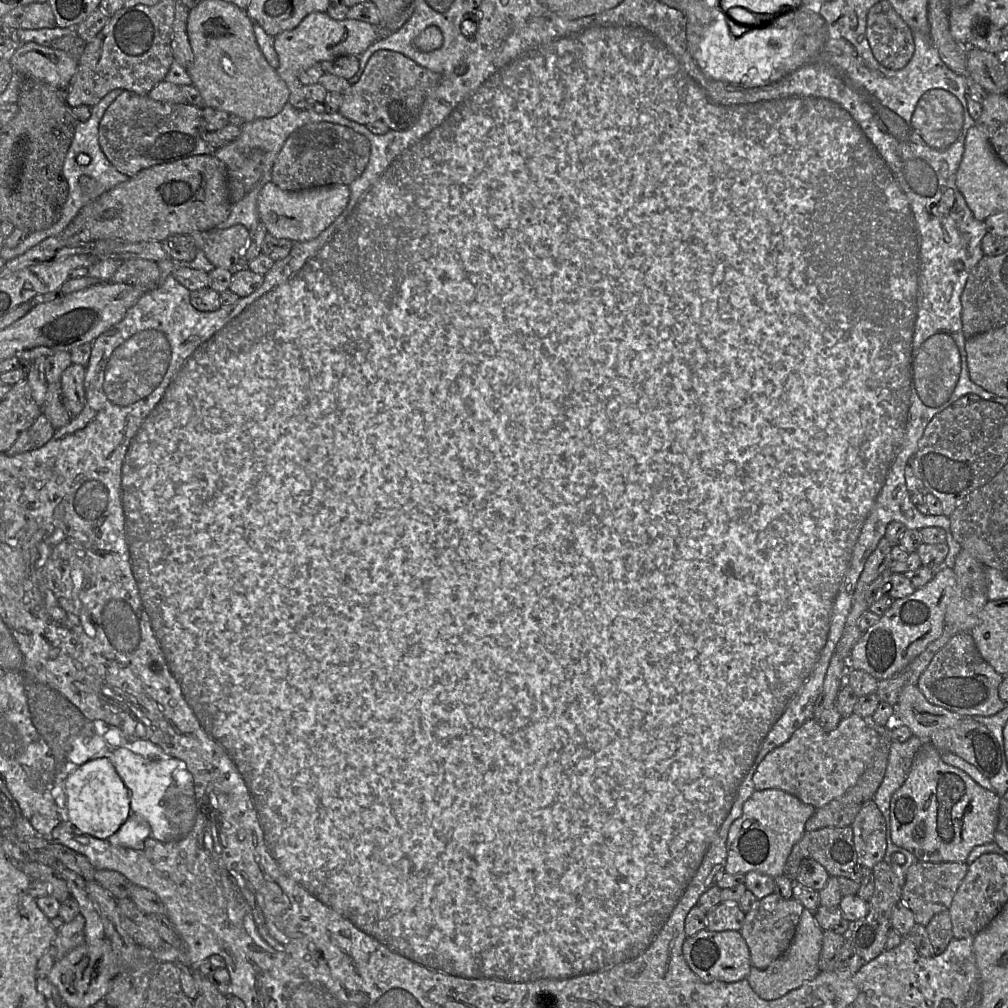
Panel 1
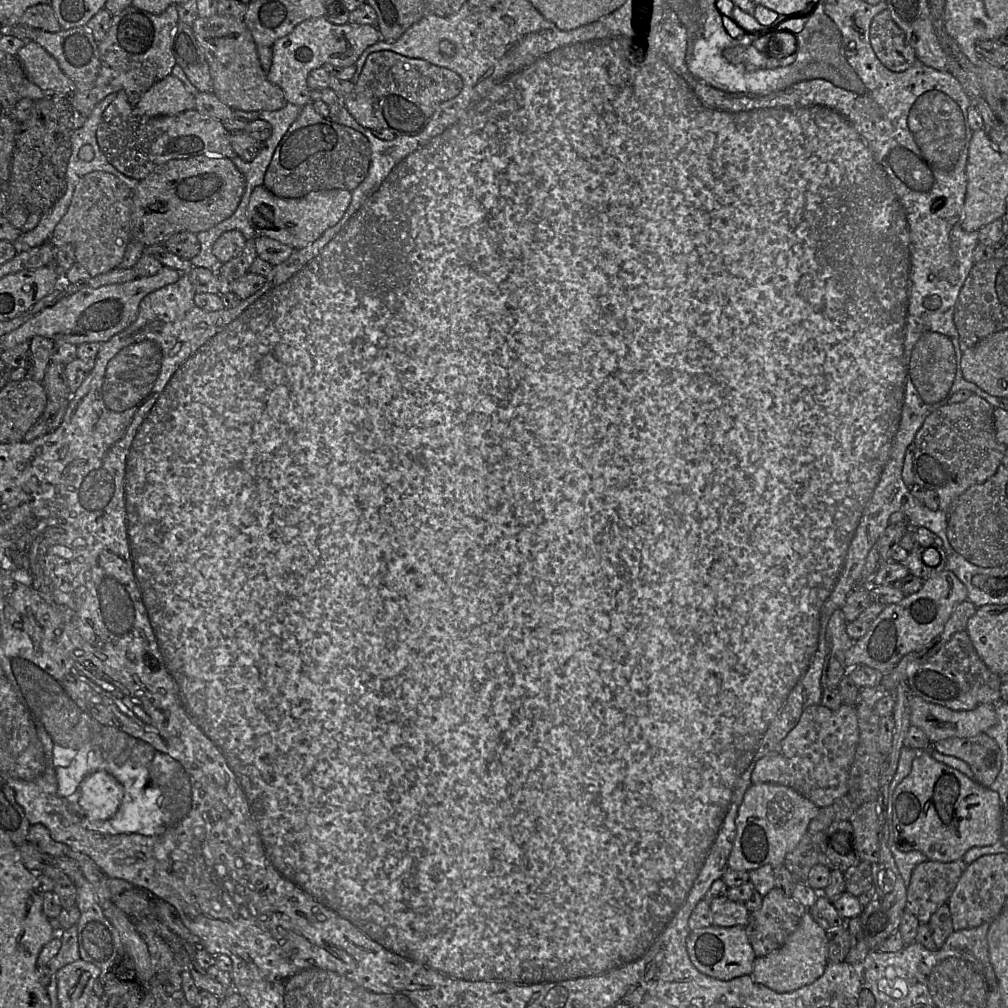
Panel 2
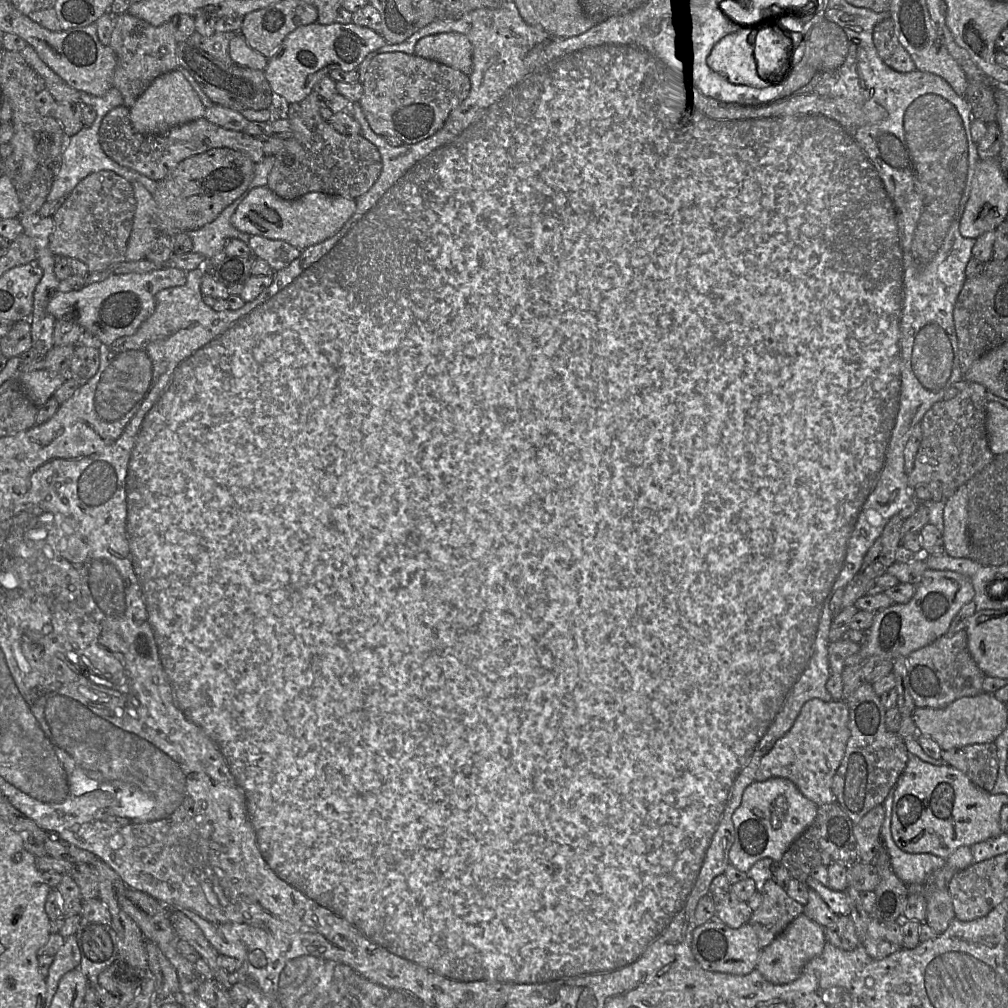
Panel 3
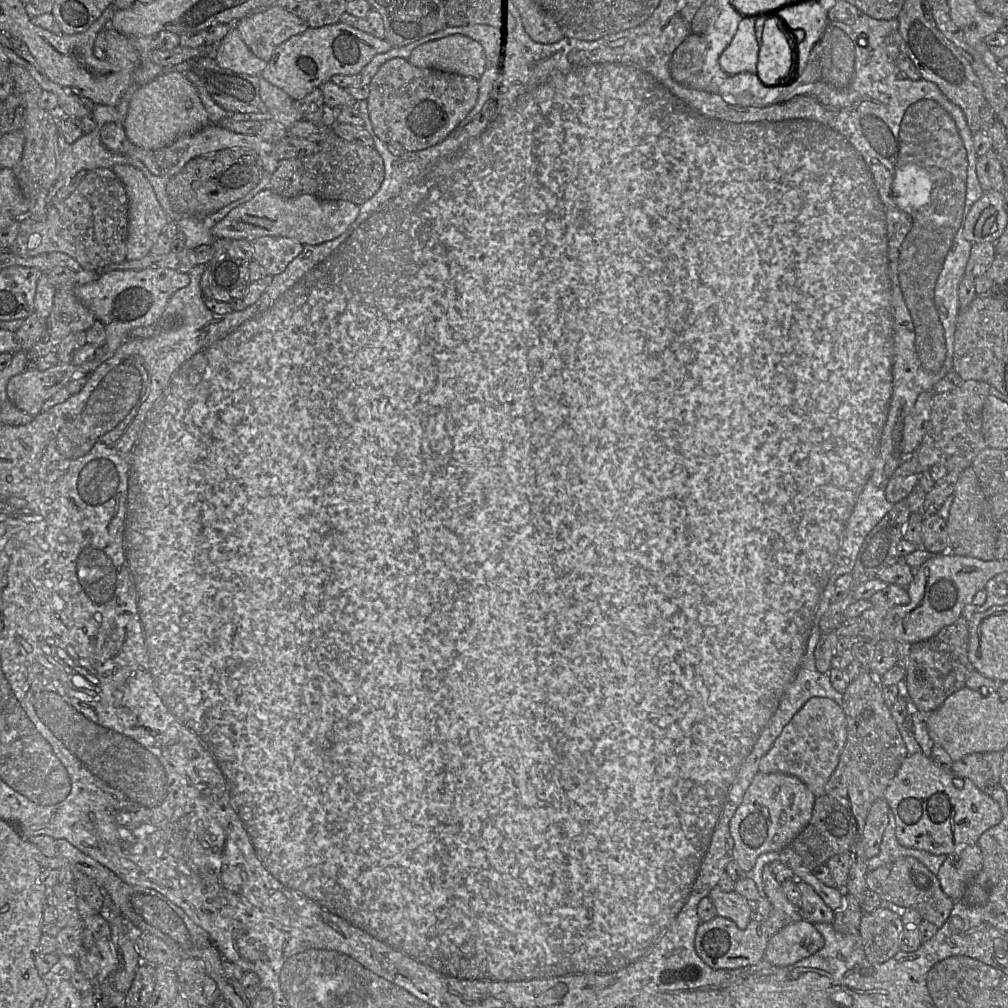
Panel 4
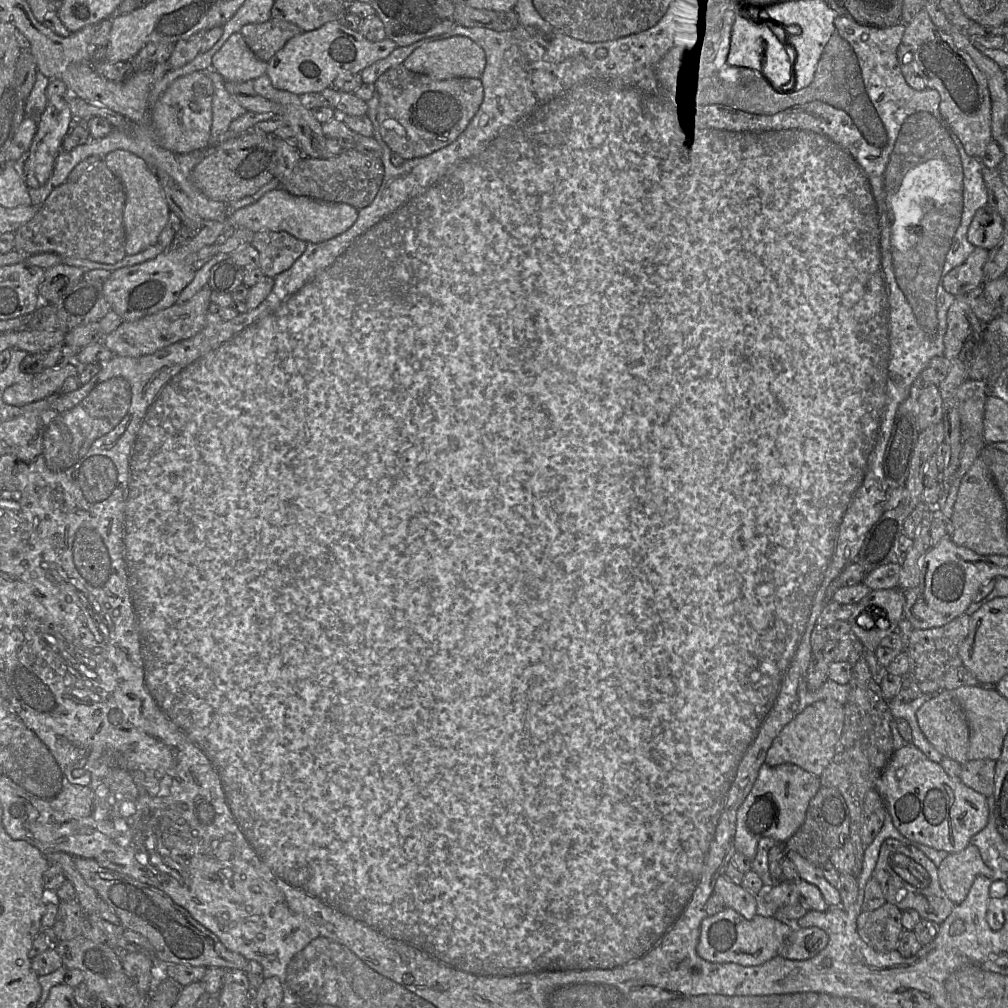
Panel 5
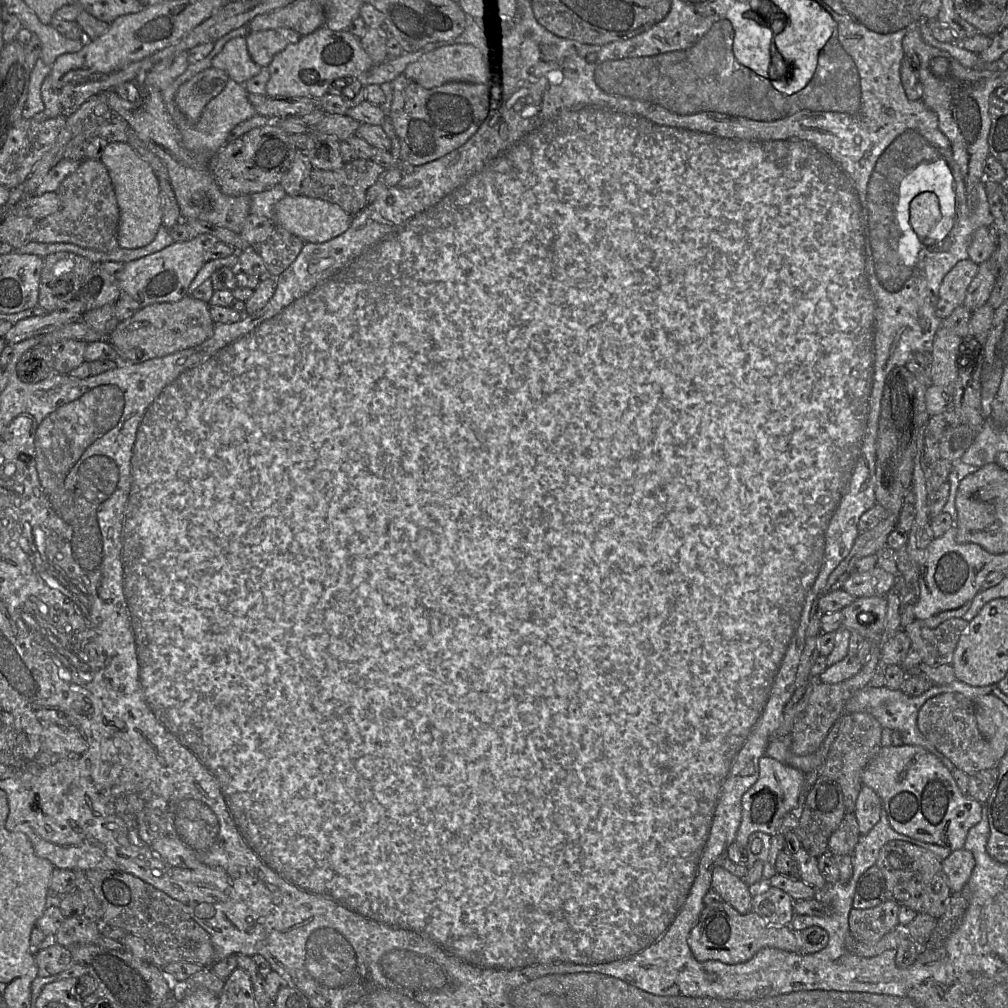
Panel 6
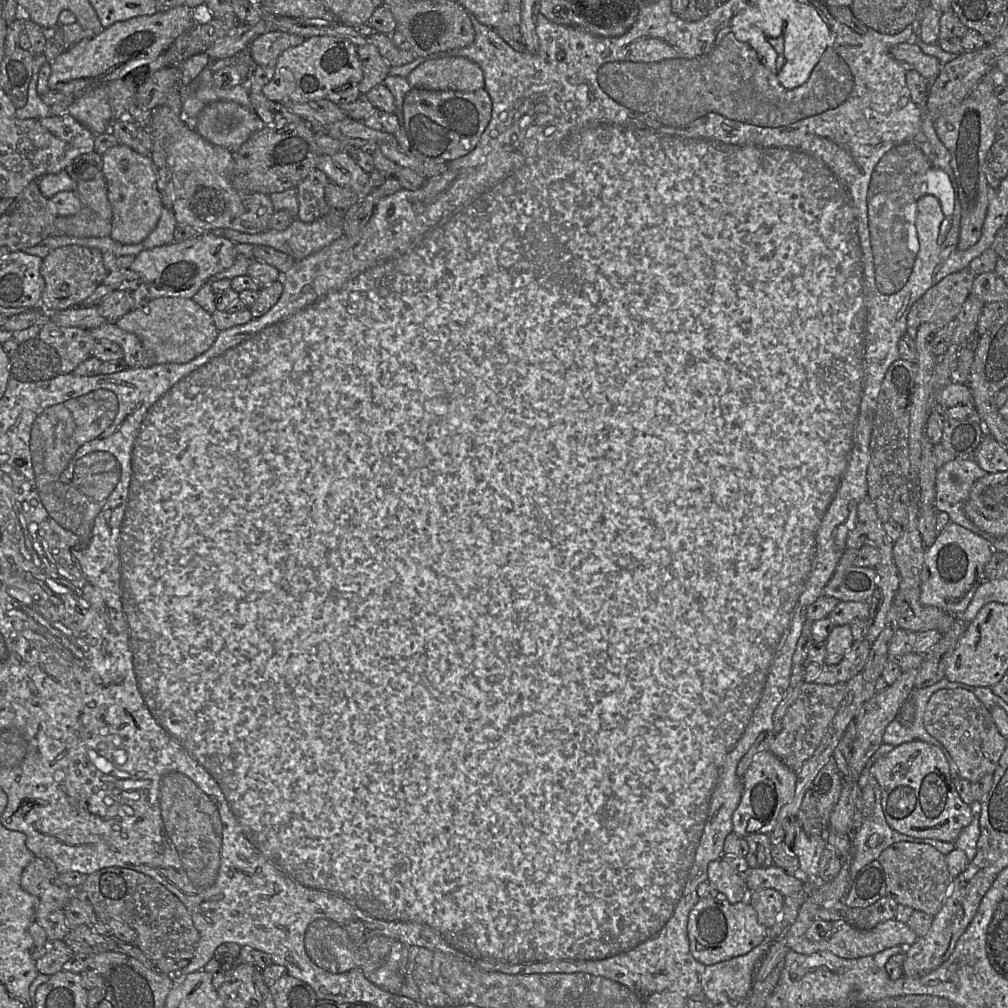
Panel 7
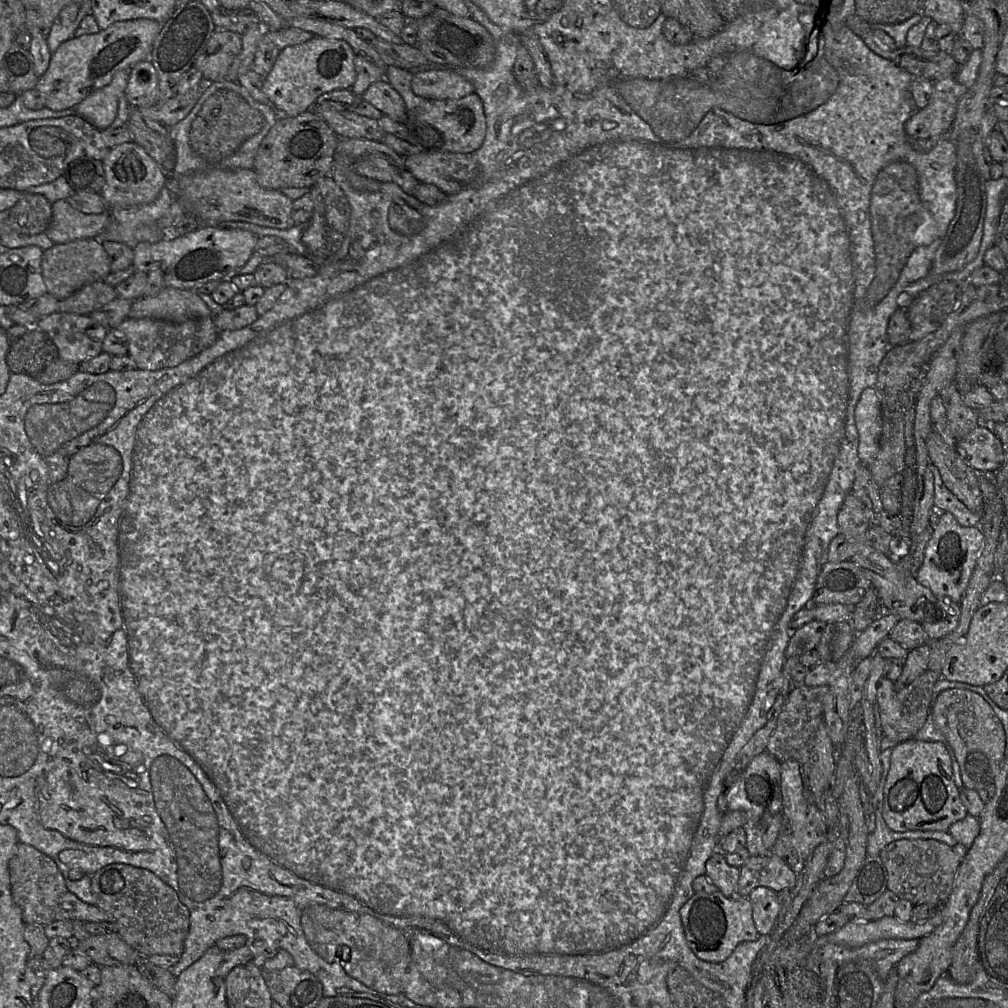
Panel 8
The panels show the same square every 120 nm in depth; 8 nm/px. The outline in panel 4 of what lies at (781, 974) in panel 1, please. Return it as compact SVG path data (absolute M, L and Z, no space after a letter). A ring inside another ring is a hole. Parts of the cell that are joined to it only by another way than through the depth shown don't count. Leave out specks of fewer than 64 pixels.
M806 920L792 923L769 938L765 960L775 966L794 965L824 946L822 934Z

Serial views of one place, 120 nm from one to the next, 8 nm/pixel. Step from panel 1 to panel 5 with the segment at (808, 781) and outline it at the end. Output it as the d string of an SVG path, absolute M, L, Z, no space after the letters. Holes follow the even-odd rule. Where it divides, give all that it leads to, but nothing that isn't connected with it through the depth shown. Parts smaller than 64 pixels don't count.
M816 701L806 707L773 741L765 763L769 766L793 764L820 776L833 760L844 727L844 706L834 702Z

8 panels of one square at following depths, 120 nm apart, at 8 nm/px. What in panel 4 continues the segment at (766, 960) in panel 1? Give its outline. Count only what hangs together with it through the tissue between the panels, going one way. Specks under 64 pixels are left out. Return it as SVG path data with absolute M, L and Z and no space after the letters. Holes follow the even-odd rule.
M770 864L764 866L763 882L766 898L772 904L769 916L764 922L764 933L772 937L786 926L804 920L798 906L793 905L785 896L779 883L773 875Z

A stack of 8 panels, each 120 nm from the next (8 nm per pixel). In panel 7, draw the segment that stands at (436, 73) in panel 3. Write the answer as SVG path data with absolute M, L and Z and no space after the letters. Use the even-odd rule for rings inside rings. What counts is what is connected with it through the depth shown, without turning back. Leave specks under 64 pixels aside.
M412 88L403 102L404 133L408 152L434 162L449 162L470 153L492 117L492 101L481 88L472 92Z

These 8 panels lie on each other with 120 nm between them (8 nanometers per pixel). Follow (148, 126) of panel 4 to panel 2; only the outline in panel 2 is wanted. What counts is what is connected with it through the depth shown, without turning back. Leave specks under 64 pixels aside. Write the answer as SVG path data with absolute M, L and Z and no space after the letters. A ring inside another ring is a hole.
M171 74L146 91L136 109L150 117L176 115L195 109L195 98L183 82Z

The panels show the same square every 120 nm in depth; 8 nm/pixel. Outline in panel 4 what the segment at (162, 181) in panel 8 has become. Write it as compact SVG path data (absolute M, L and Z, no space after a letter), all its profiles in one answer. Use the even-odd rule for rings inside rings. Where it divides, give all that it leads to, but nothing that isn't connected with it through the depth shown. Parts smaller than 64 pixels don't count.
M129 164L115 165L112 170L123 183L128 197L127 260L141 259L151 253L155 241L170 221L145 174Z

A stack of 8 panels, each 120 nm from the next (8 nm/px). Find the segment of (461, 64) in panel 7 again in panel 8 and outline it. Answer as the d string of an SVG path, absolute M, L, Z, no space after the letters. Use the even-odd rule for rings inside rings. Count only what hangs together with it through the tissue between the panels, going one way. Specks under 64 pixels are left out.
M448 70L419 72L411 82L413 92L426 99L460 99L475 92L474 85Z

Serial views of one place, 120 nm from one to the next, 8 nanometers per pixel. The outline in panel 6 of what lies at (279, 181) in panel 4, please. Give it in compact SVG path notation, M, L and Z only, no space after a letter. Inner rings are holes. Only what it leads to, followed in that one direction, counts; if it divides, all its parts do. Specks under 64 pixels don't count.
M357 158L337 170L313 169L300 188L300 195L322 199L339 205L351 216L355 216L367 205L367 190L374 185L385 169L372 159Z

